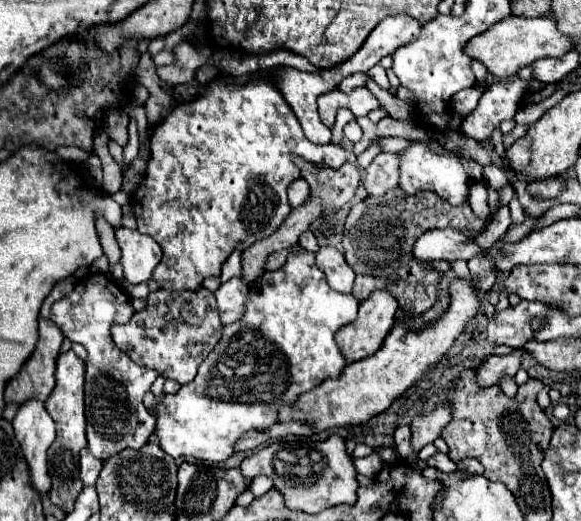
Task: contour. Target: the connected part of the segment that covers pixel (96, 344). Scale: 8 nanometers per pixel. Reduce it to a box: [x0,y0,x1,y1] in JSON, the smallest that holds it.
[51,274,159,460]

